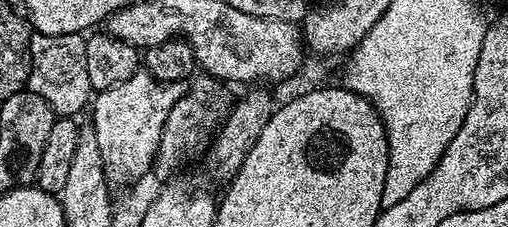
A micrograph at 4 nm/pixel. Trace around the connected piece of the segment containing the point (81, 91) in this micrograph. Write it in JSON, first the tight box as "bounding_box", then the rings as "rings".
{"bounding_box":[26,33,93,118],"rings":[[[34,33],[29,40],[30,49],[49,48],[49,52],[41,52],[38,56],[36,53],[35,66],[29,69],[26,89],[47,101],[49,108],[59,118],[76,117],[84,107],[88,107],[93,96],[86,62],[89,46],[83,39],[80,33],[55,36]]]}

